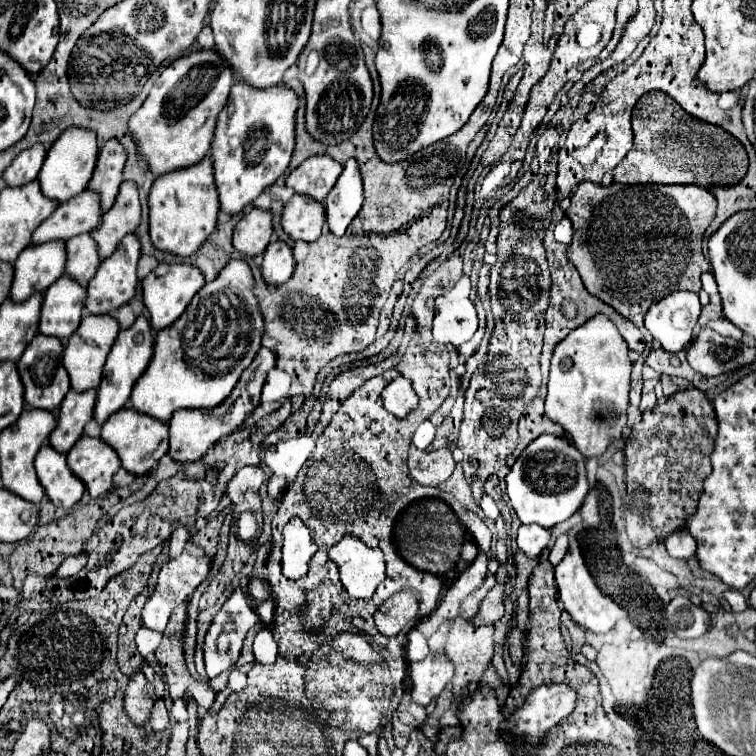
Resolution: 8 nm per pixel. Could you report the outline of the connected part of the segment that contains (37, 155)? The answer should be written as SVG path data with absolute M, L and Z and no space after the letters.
M33 144L31 148L23 150L13 164L5 170L3 180L7 186L25 186L29 182L33 182L43 166L47 148L43 144Z

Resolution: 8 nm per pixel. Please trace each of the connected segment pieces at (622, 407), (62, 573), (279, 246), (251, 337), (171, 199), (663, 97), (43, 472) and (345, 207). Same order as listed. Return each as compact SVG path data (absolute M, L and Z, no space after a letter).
M593 316L593 320L587 320L557 344L551 358L545 416L567 430L585 458L603 456L607 446L621 438L627 422L629 374L627 344L607 316Z
M81 552L81 554L77 554L77 556L73 556L73 558L65 560L65 562L61 564L61 568L59 568L55 574L57 574L59 578L73 576L73 574L77 574L85 564L87 564L87 554L85 554L85 552Z
M281 240L271 242L265 250L265 256L263 256L263 266L261 266L263 280L267 284L281 286L291 278L293 268L295 268L293 250Z
M231 260L213 282L207 282L193 296L175 324L155 334L151 362L141 380L133 384L131 408L161 422L167 422L181 408L217 408L235 388L243 368L253 362L261 348L261 336L263 316L253 296L251 268L245 260Z
M209 156L201 160L201 164L195 164L193 168L185 168L185 172L173 172L173 176L161 176L161 180L155 180L149 192L149 236L157 250L171 252L177 256L191 256L199 250L199 246L209 238L209 234L215 230L217 224L217 190L213 184L213 164Z
M649 92L633 108L633 148L613 170L617 184L695 184L701 188L735 186L749 168L741 142L719 126L689 116L665 92Z
M47 444L37 452L37 478L47 498L59 508L73 508L85 492L81 480L67 470L65 456L53 452Z
M351 158L337 184L333 186L333 192L329 192L325 200L325 222L335 236L343 236L351 220L357 216L363 204L363 182L357 168L357 162Z

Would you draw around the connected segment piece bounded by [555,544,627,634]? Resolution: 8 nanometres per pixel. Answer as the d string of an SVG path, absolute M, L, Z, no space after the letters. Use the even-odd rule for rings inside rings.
M569 544L565 558L561 560L559 566L555 566L555 584L557 584L557 590L559 590L559 598L565 604L565 610L573 616L573 620L579 626L585 626L591 632L597 632L597 634L609 632L621 616L627 616L627 612L623 608L619 608L617 602L613 602L611 598L607 598L599 590L599 586L595 584L595 580L591 578L589 570L585 566L583 554L581 554L577 544Z

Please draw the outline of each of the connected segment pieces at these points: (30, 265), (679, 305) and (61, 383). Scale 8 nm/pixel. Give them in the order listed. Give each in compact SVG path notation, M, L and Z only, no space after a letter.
M59 240L27 246L13 268L15 276L9 294L13 302L23 302L35 292L43 294L57 278L63 276L61 268L65 268L65 246Z
M673 292L649 308L645 328L667 352L679 352L693 340L693 328L701 314L695 292Z
M37 334L31 340L31 344L25 348L23 356L19 358L17 370L19 370L21 382L25 386L25 402L31 408L41 408L41 410L55 412L55 408L59 408L65 394L71 390L69 388L69 374L65 372L65 368L61 364L61 352L63 352L61 340L53 340L51 336Z

